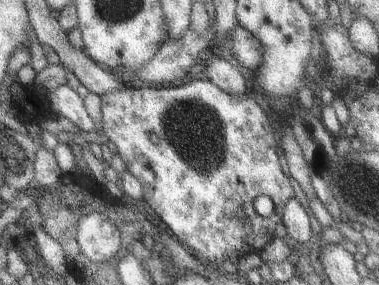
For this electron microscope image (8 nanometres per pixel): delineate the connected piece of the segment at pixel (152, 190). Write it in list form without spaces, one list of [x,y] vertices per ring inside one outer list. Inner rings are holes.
[[[199,77],[198,80],[193,80],[183,84],[183,86],[165,86],[165,88],[154,88],[149,84],[132,83],[123,86],[118,91],[108,92],[100,96],[102,102],[102,123],[100,124],[100,132],[105,134],[115,146],[117,146],[117,153],[122,158],[125,166],[137,180],[141,183],[145,195],[145,202],[155,210],[159,218],[167,224],[167,228],[173,232],[177,240],[185,242],[187,246],[191,246],[197,256],[205,262],[211,262],[221,266],[224,259],[229,258],[231,253],[237,256],[244,256],[245,254],[260,254],[260,250],[274,239],[274,228],[282,221],[282,208],[284,204],[293,198],[293,184],[287,174],[281,169],[281,162],[277,156],[277,146],[279,145],[279,136],[276,134],[277,130],[267,114],[261,109],[261,106],[253,99],[250,99],[245,93],[240,95],[227,94],[218,86],[215,86],[206,77]],[[257,196],[269,196],[275,203],[275,212],[271,216],[262,217],[260,214],[249,210],[252,208],[253,201]],[[242,207],[244,215],[237,217],[234,215],[237,208]]]

